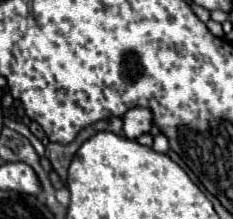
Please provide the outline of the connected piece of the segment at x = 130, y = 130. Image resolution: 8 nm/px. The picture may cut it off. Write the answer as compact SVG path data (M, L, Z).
M132 108L122 116L122 120L124 120L124 134L130 140L136 140L138 136L150 132L154 124L150 108Z

